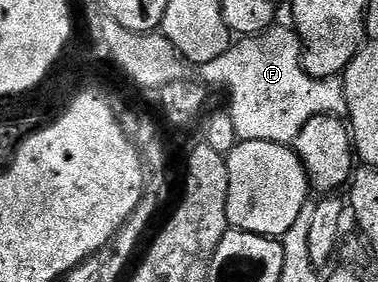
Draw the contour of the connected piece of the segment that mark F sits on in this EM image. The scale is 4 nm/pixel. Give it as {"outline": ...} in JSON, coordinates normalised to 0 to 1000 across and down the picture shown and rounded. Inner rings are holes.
{"outline":[[[746,82],[675,131],[624,142],[595,195],[574,195],[563,223],[532,234],[532,259],[540,301],[582,301],[611,340],[606,397],[632,500],[770,514],[817,422],[918,397],[905,284],[817,266],[802,245],[791,121]]]}

